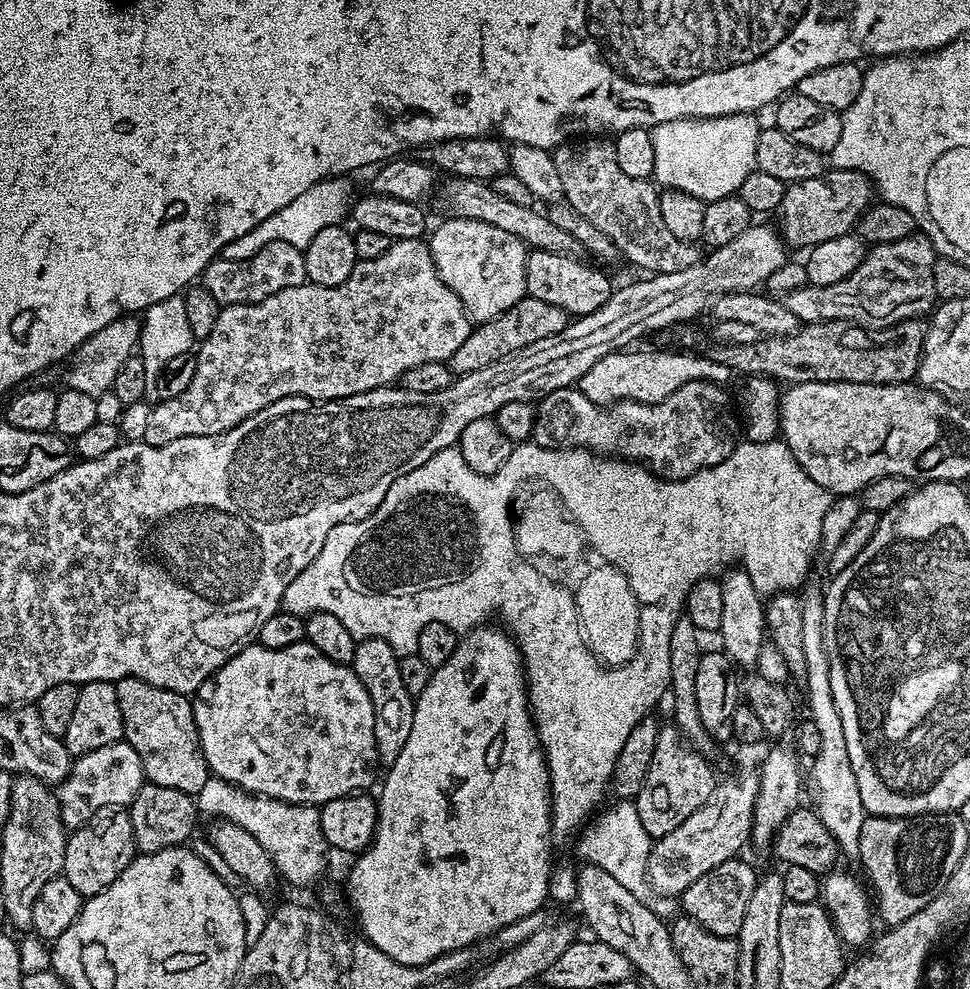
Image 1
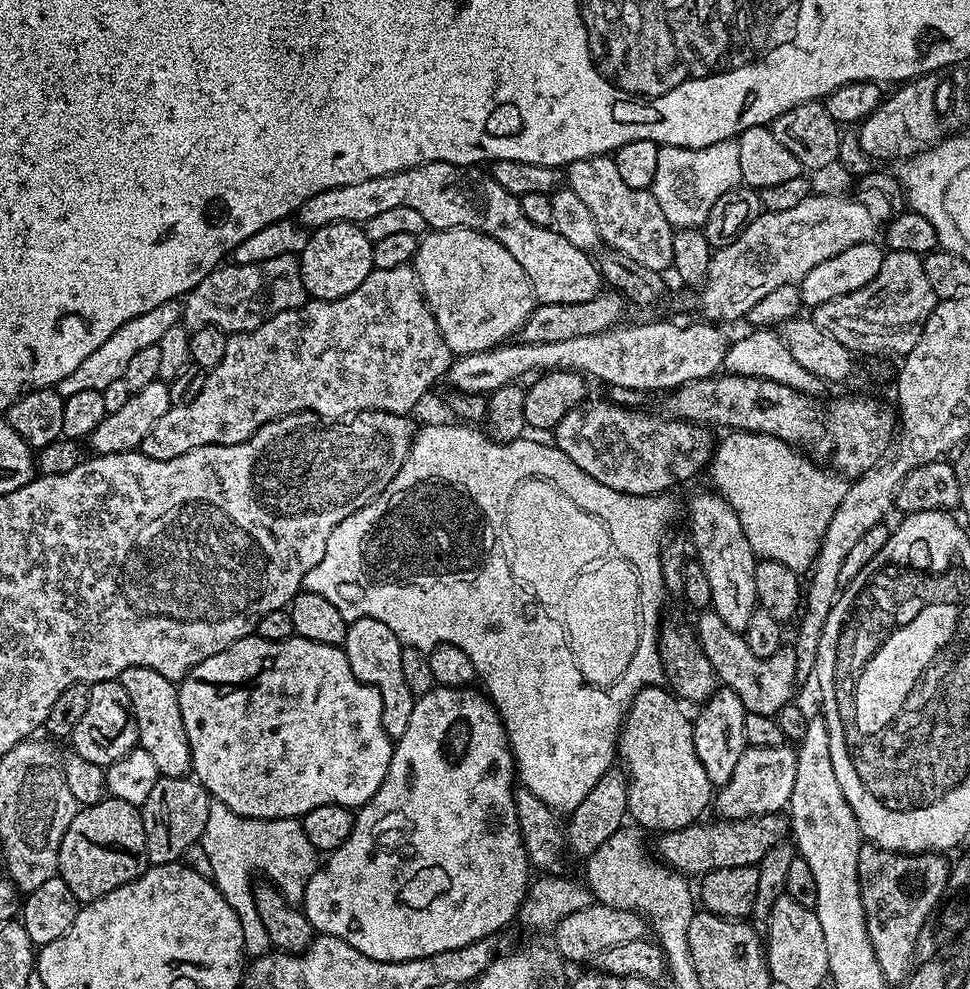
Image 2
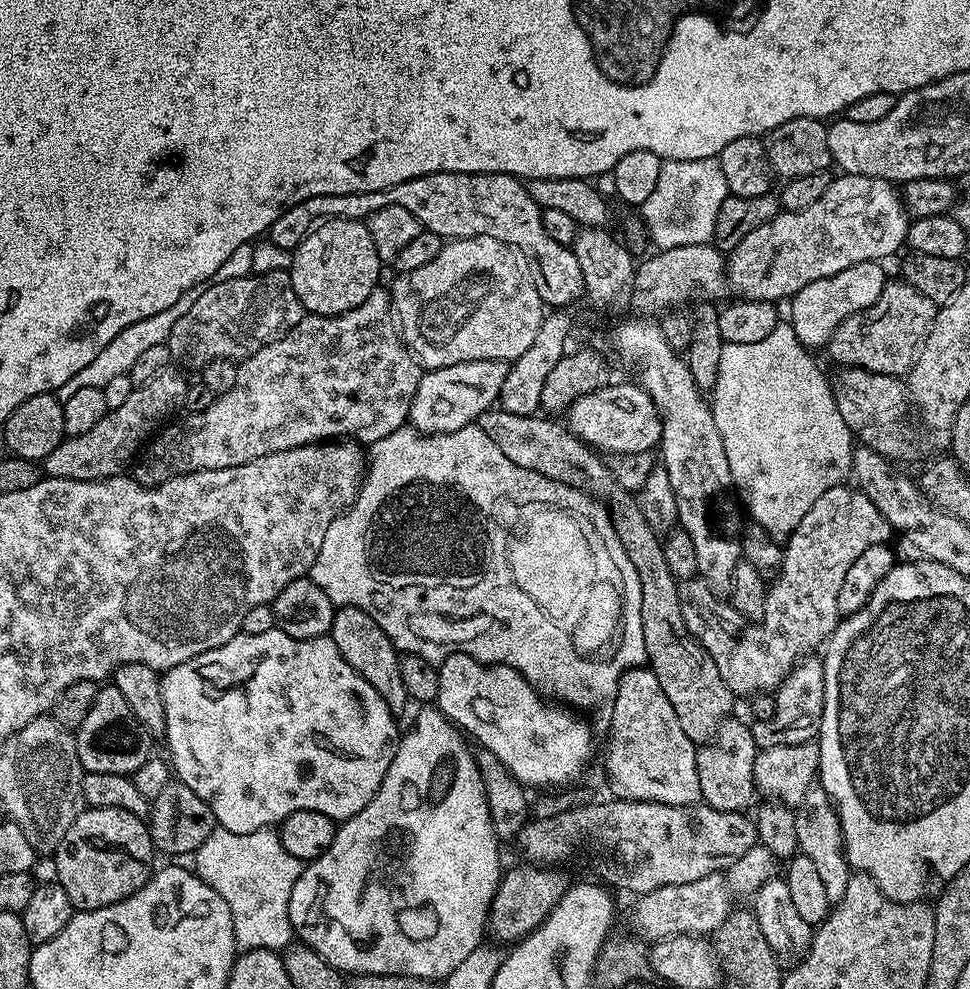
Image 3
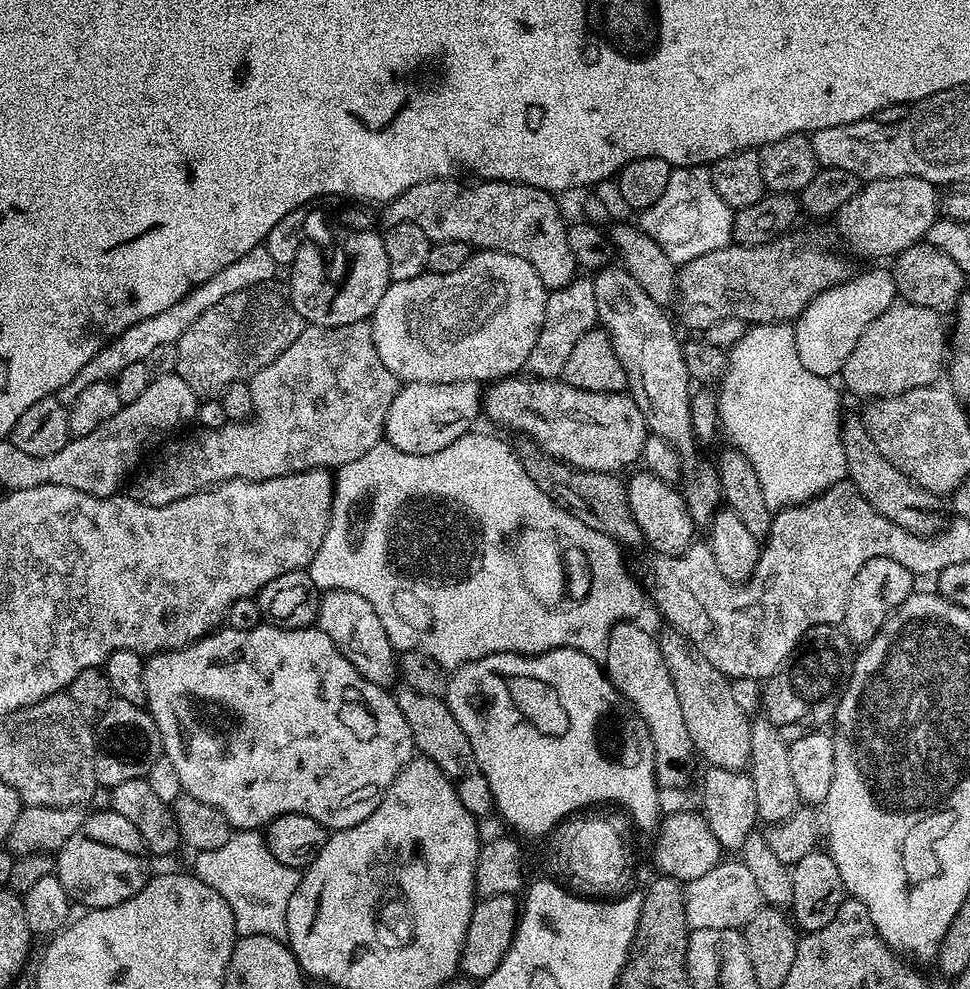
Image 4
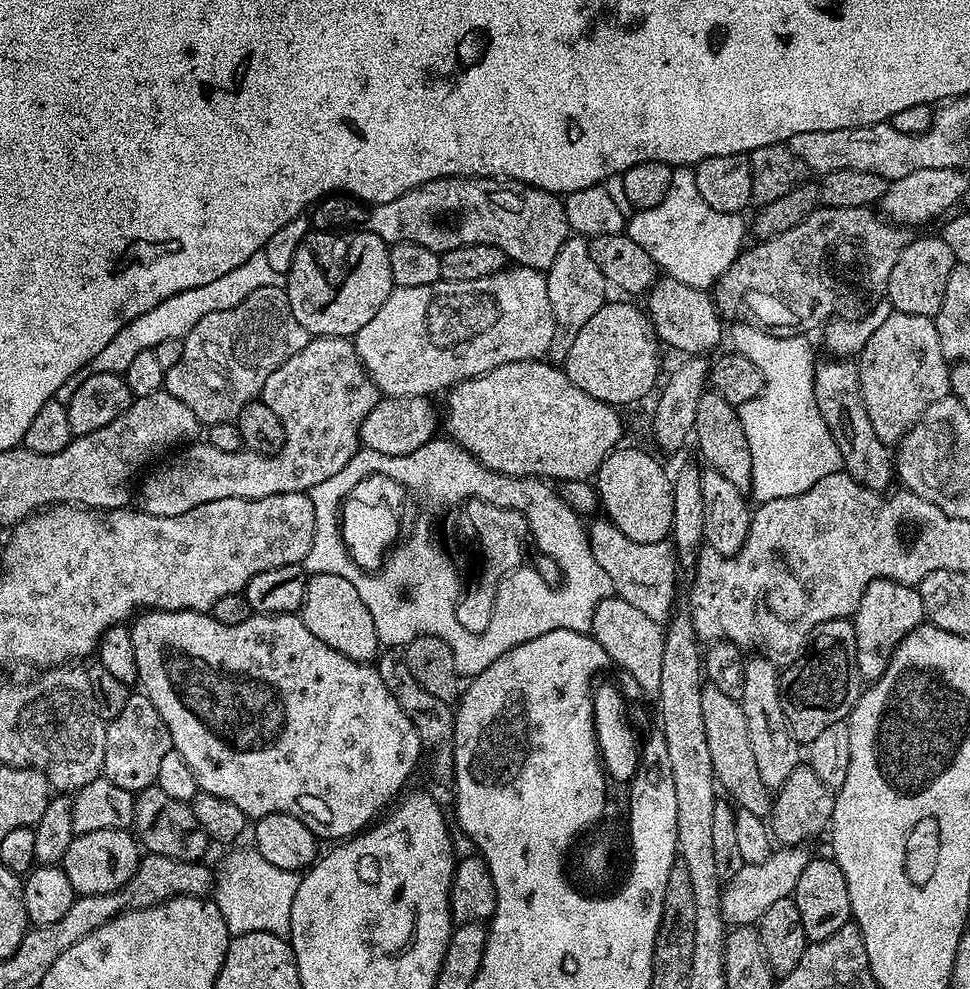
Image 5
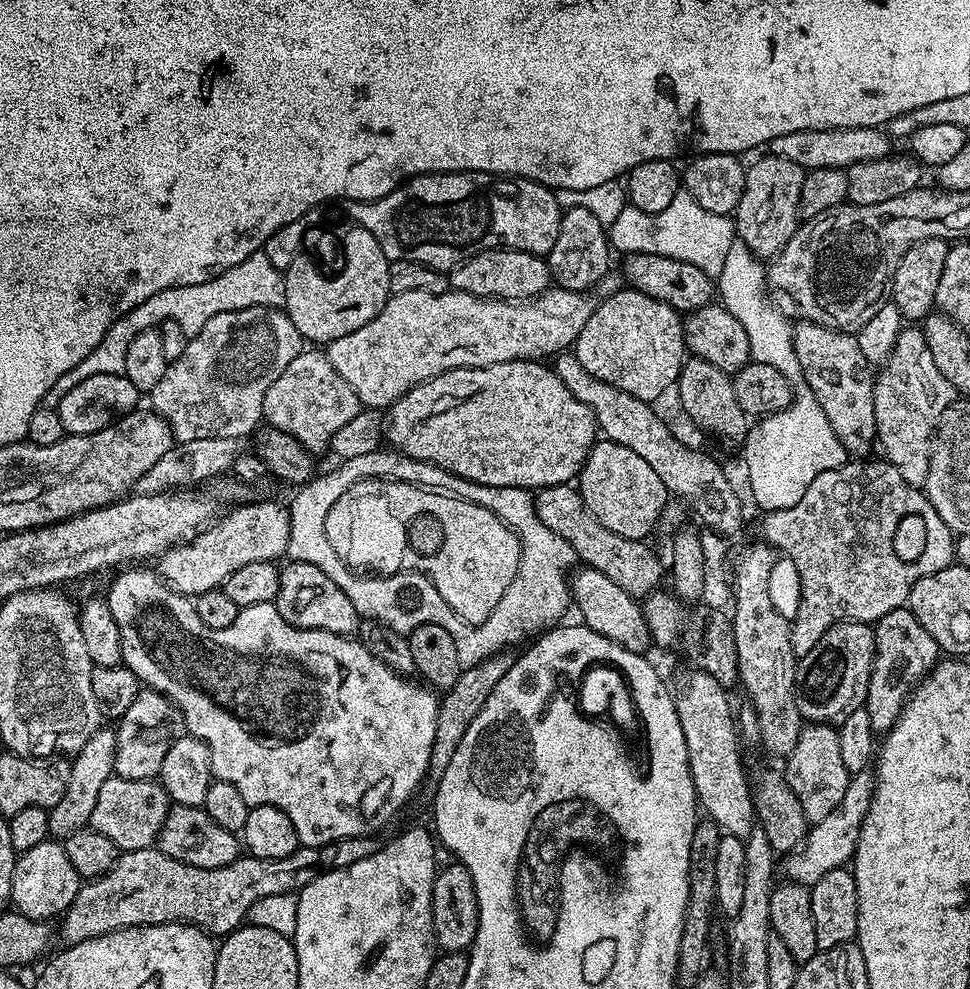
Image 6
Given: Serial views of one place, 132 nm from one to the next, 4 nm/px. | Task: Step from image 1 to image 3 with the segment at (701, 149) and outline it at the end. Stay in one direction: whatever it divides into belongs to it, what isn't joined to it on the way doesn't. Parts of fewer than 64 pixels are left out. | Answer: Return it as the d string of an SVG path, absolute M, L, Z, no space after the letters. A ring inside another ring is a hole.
M719 159L665 160L660 165L658 186L642 206L642 222L657 249L707 244L714 234L714 222L718 222L718 210L729 195Z

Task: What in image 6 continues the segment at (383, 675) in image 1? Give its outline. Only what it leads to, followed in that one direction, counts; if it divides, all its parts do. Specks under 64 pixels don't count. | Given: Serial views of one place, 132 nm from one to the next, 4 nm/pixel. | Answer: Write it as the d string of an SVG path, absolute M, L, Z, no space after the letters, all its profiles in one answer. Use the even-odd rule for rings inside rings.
M295 562L285 565L280 568L280 585L274 603L278 614L282 614L286 622L299 628L326 630L339 636L359 633L362 617L358 610L354 610L354 602L346 598L346 594L340 589L338 582L334 582L334 578L326 578L326 574L318 570L318 566Z

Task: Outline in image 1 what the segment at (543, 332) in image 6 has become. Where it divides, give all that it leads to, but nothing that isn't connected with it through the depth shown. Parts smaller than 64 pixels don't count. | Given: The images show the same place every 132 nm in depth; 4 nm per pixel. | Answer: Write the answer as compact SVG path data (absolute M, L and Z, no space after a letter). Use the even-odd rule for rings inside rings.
M457 216L444 218L444 221L436 229L434 228L431 229L432 237L430 237L430 232L426 240L434 266L438 270L442 283L450 286L450 290L454 290L454 294L458 294L462 306L473 321L493 320L496 316L513 308L525 296L528 290L526 262L530 249L523 240L506 230L498 230L498 226L490 226L486 222L467 220Z

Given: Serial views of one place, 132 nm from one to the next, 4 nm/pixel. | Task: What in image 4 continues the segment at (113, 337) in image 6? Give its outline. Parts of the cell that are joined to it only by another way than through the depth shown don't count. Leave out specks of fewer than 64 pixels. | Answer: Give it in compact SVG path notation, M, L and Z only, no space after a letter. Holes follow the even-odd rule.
M261 246L242 254L242 258L238 258L238 262L230 262L230 266L226 266L226 270L218 270L218 274L214 274L214 278L193 288L181 300L174 302L174 306L170 306L170 310L162 310L162 314L154 314L154 318L146 318L142 322L130 326L121 336L114 337L109 344L100 348L98 354L94 354L94 358L90 358L90 362L86 362L86 366L82 366L82 370L78 370L78 374L74 374L74 378L70 378L70 382L66 382L66 386L60 388L58 393L60 403L65 406L72 404L74 398L78 398L78 394L82 394L82 390L86 390L86 386L103 380L111 381L122 370L126 370L126 366L139 360L144 361L150 354L150 350L155 350L157 346L175 344L199 316L206 314L206 310L210 310L210 306L214 306L229 294L236 294L238 290L267 285L271 281L268 279L275 272L278 272L278 265L274 262L274 258L270 258L270 254L264 247Z

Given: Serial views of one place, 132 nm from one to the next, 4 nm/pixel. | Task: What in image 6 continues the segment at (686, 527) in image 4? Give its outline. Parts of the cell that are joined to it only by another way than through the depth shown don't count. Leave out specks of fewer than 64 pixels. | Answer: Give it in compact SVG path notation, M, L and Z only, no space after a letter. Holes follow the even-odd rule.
M605 438L597 439L588 451L578 477L578 491L582 502L586 502L586 510L590 510L606 530L631 540L647 541L670 501L666 486L641 455Z

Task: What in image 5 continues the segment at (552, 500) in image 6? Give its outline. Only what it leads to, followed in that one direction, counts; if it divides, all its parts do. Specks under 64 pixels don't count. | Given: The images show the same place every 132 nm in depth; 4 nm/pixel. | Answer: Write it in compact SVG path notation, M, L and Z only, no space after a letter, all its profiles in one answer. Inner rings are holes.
M599 518L587 525L590 550L594 558L598 558L598 566L606 570L612 583L611 591L620 596L630 606L642 610L646 618L664 622L673 615L672 603L676 600L676 568L678 557L671 543L647 544L634 542L634 538L626 538L618 526L614 526L607 518Z

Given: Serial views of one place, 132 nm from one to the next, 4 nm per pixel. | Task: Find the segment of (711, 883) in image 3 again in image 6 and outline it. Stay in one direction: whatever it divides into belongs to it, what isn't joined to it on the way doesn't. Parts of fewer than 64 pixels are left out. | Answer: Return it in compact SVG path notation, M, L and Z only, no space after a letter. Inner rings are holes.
M871 771L855 773L848 781L846 794L842 794L842 802L826 814L826 818L815 821L809 827L808 834L803 844L794 852L789 852L783 857L782 872L793 884L807 884L809 886L818 882L822 874L830 874L830 870L843 868L856 855L856 843L862 822L870 810L872 801L872 789L874 787L874 776Z

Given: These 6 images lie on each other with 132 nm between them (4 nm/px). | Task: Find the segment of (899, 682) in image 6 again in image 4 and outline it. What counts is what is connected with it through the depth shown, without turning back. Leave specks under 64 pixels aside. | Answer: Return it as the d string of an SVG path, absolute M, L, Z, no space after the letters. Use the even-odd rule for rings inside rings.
M870 558L858 570L854 578L854 586L850 586L850 598L846 602L846 614L842 627L853 645L869 644L882 630L882 626L895 612L900 609L902 602L914 591L914 577L902 562L894 562L894 558Z

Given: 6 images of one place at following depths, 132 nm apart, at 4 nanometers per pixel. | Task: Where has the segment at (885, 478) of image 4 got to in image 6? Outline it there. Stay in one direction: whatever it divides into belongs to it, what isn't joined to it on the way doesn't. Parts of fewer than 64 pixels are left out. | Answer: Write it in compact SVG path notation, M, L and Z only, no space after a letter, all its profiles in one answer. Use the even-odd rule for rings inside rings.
M803 322L793 327L792 341L804 380L810 386L814 398L818 398L818 406L822 406L826 418L830 418L830 426L834 434L838 434L838 442L842 442L849 457L867 457L871 453L868 451L877 443L872 389L874 372L868 369L861 341L851 332L839 332L821 324Z

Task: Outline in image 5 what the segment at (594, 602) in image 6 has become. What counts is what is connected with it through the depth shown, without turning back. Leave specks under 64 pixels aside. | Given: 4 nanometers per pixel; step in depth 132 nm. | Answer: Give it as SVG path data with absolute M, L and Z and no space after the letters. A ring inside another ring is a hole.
M609 594L594 610L591 636L606 650L609 661L617 664L644 692L659 693L662 686L662 650L665 629L657 621L646 618L642 610L630 606L623 598Z

